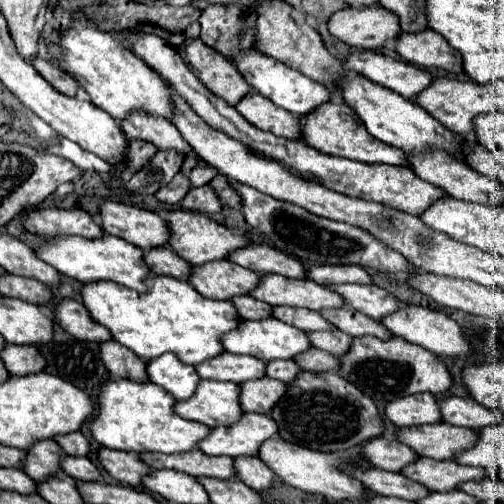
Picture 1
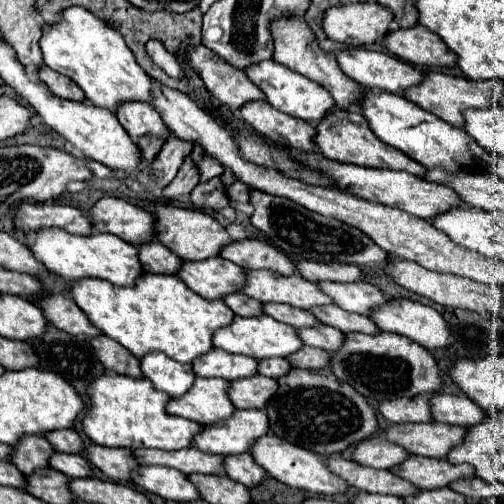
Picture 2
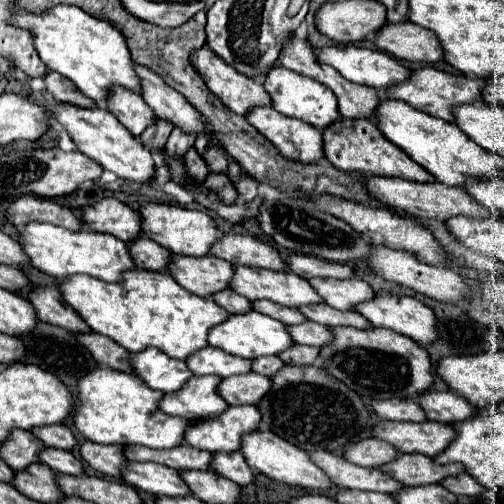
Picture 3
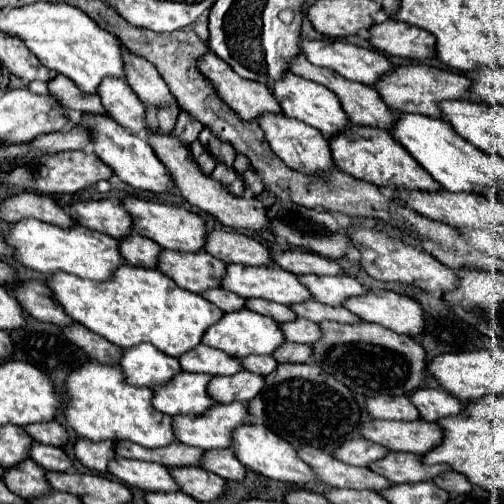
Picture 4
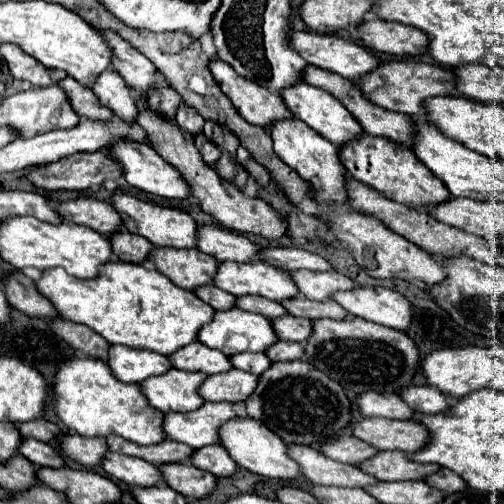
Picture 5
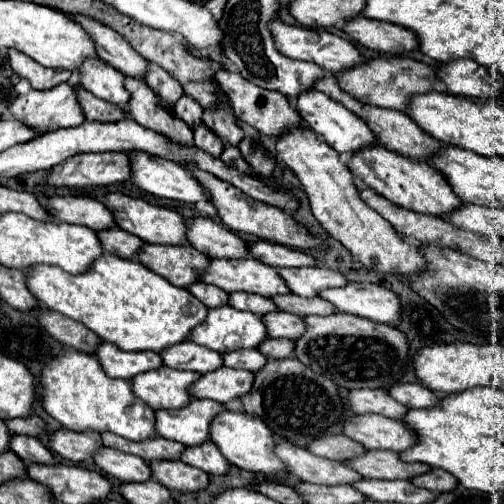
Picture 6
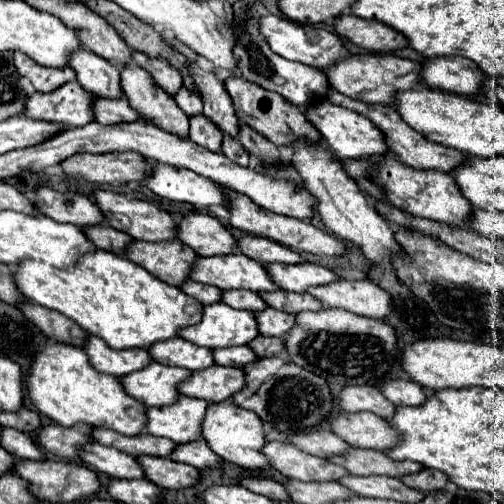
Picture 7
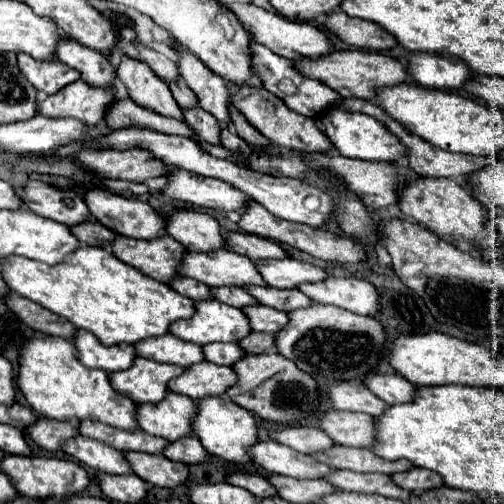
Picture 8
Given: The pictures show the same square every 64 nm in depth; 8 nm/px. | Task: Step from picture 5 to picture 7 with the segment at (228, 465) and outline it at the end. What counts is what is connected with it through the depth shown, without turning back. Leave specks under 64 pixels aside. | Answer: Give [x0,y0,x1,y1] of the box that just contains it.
[170,440,222,470]

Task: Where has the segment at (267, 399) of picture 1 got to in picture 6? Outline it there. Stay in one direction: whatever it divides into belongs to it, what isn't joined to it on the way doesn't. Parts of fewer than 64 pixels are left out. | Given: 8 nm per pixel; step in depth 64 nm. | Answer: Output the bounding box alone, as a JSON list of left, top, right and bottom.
[192,368,254,402]

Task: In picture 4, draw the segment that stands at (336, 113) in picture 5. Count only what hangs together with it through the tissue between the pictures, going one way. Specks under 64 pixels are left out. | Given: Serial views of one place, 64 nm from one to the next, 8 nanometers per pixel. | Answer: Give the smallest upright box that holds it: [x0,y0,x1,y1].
[270,72,348,138]

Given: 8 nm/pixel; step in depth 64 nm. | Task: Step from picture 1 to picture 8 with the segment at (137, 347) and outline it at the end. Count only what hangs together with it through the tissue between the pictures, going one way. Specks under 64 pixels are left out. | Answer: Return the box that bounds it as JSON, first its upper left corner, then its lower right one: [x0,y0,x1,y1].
[2,246,194,346]

